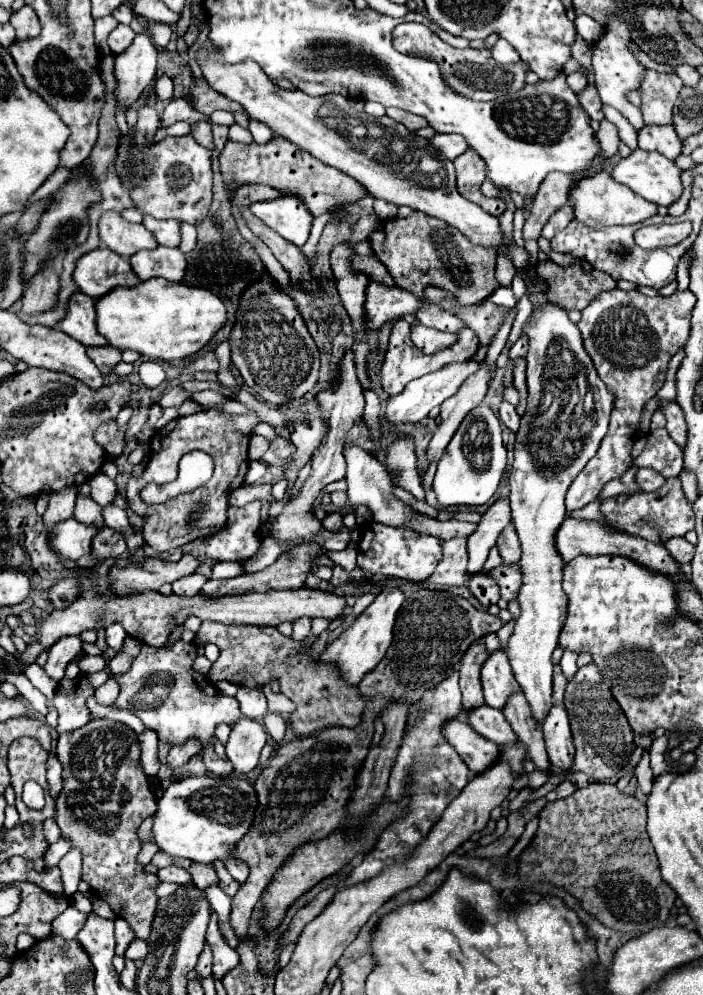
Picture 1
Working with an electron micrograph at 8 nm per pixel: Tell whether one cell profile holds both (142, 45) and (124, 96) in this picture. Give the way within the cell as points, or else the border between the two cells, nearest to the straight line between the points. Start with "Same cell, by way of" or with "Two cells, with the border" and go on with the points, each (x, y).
Same cell, by way of (132, 58)

